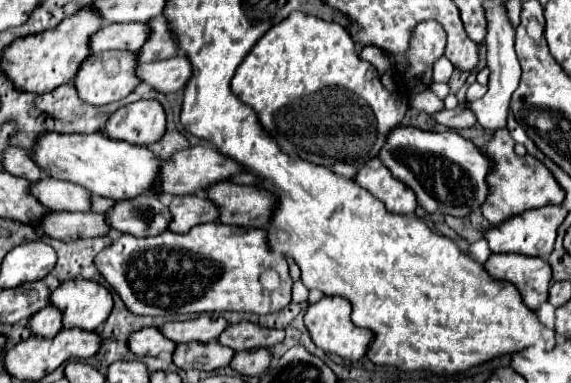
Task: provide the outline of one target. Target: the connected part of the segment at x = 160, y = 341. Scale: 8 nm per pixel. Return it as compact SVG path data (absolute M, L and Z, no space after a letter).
M146 327L146 329L140 329L138 333L130 335L128 347L138 357L144 357L144 355L156 357L160 353L172 355L174 349L176 349L176 343L170 341L168 337L164 337L158 327Z

